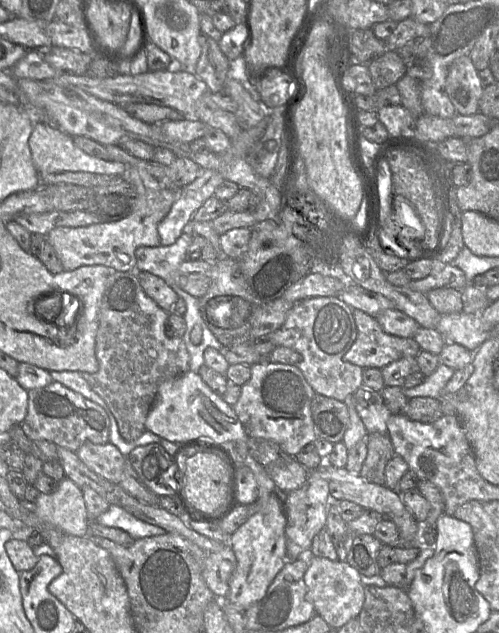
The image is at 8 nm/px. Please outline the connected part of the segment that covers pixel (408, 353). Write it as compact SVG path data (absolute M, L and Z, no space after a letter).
M353 310L356 338L342 361L365 368L382 369L401 358L415 358L421 351L413 338L401 338L384 332L375 317Z

